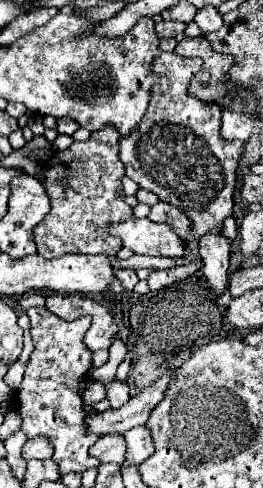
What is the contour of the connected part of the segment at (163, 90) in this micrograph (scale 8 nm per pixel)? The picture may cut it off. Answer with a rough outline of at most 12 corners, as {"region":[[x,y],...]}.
{"region":[[160,52],[147,113],[119,141],[127,177],[193,221],[199,237],[231,215],[241,145],[221,109],[189,95],[201,59]]}

